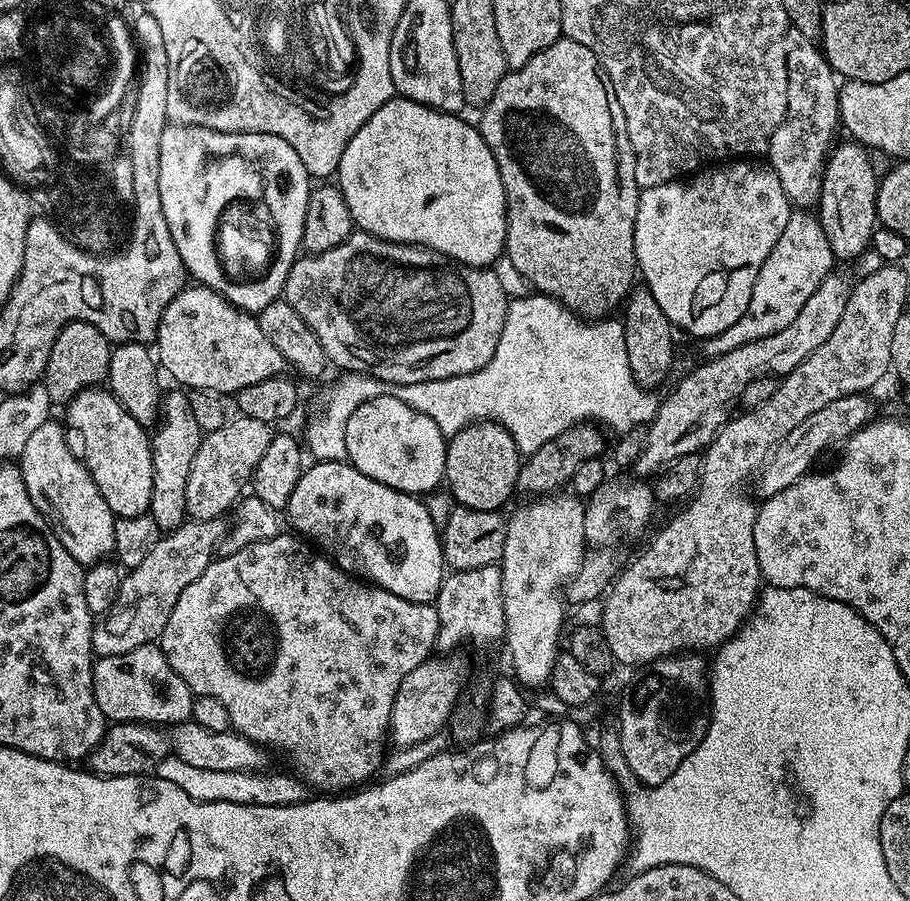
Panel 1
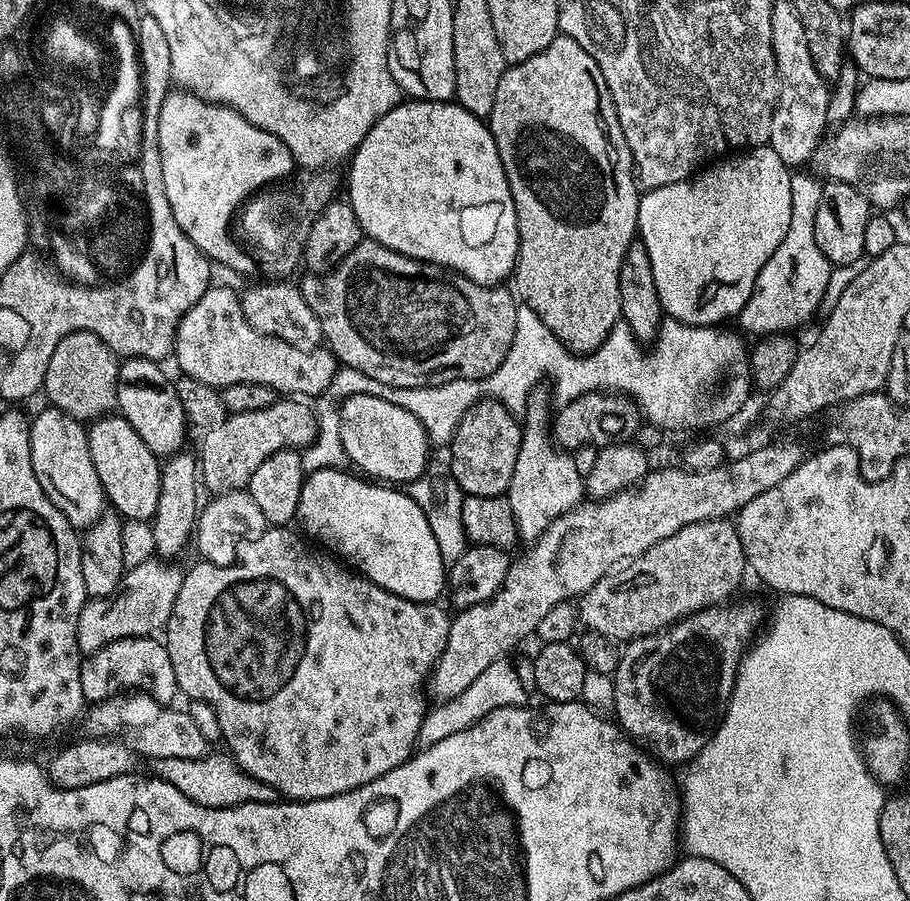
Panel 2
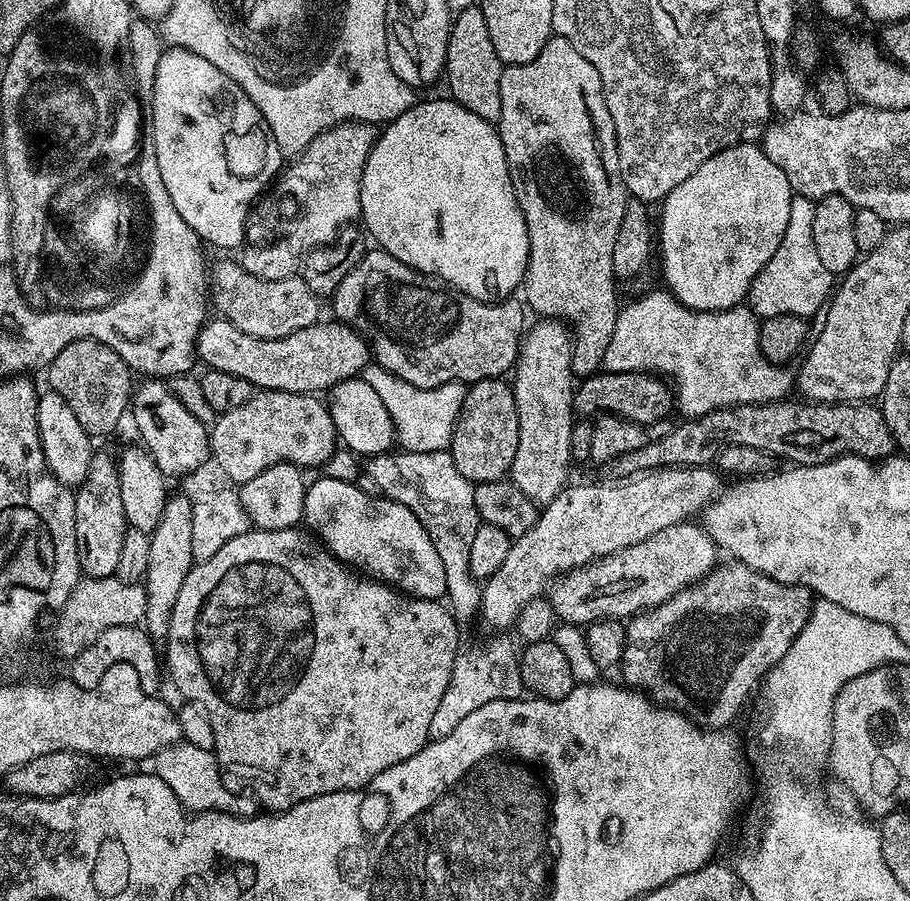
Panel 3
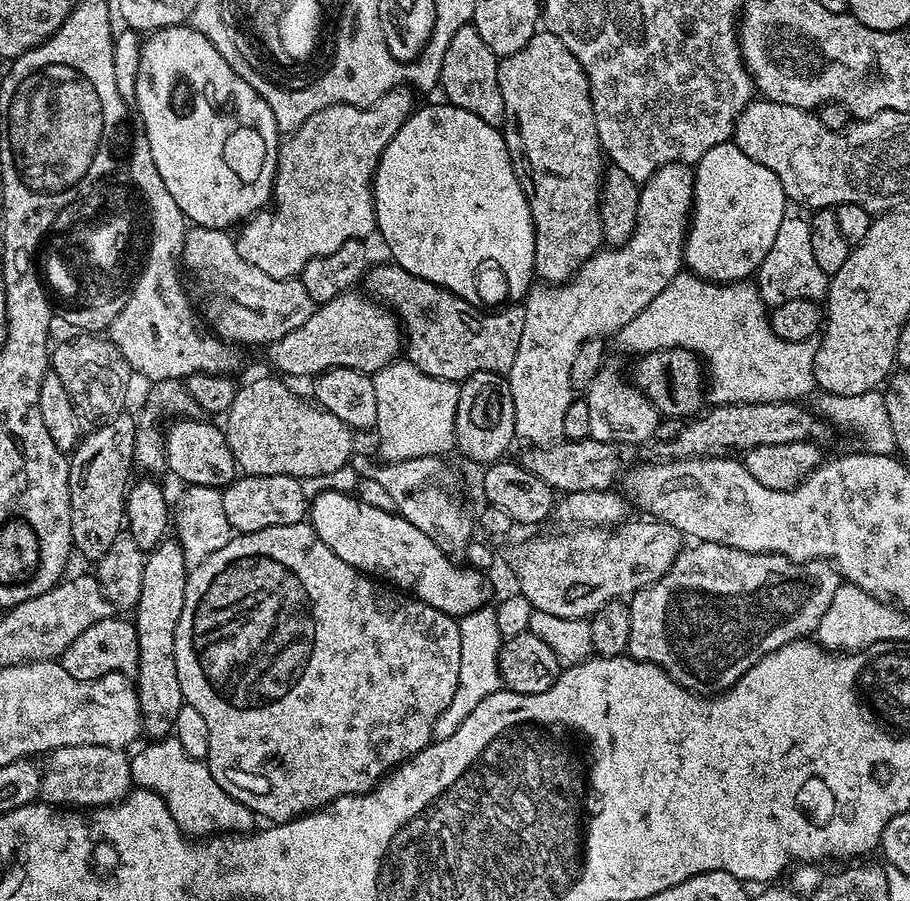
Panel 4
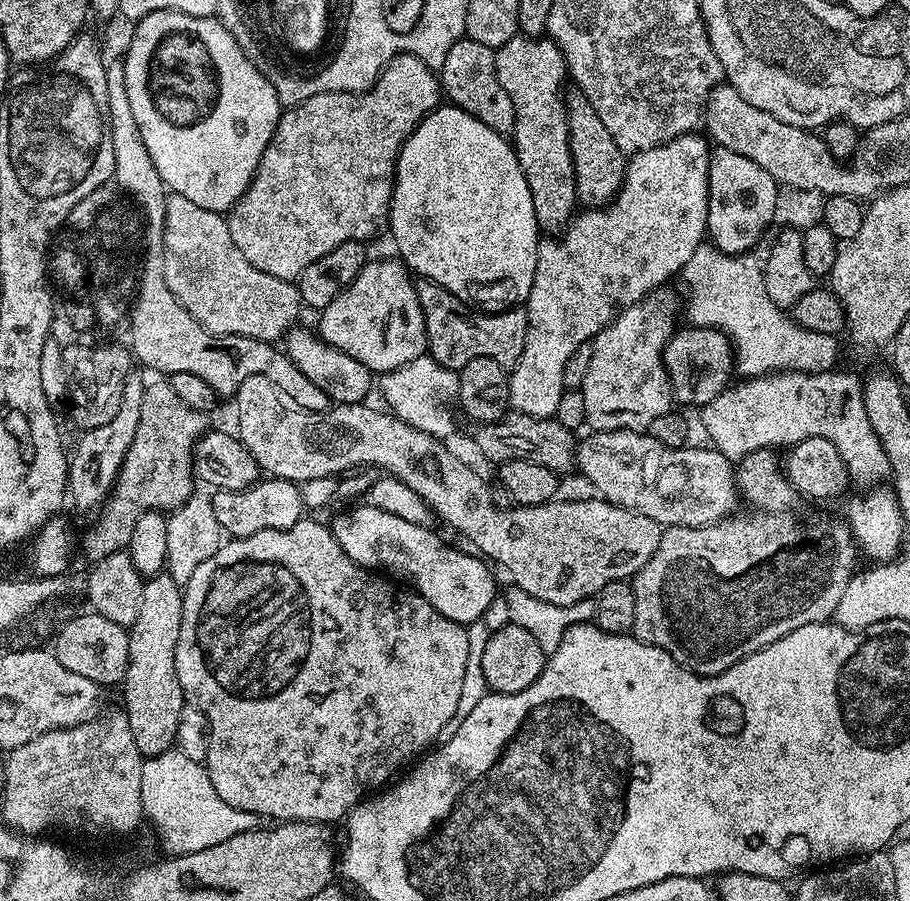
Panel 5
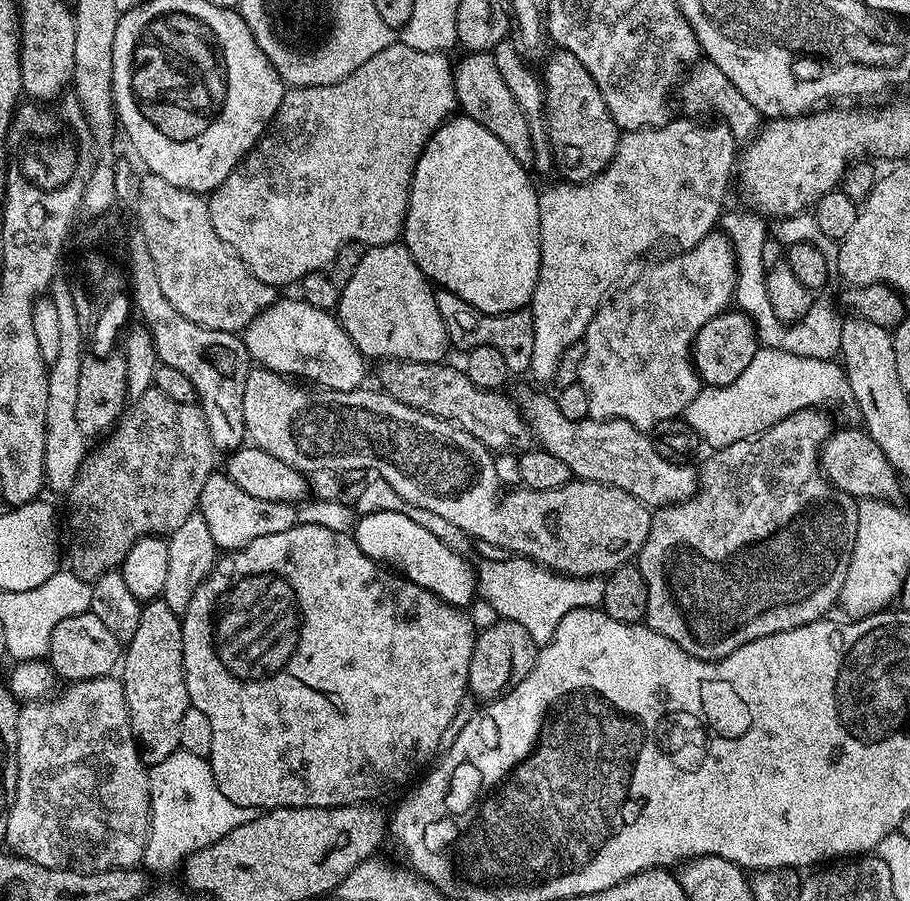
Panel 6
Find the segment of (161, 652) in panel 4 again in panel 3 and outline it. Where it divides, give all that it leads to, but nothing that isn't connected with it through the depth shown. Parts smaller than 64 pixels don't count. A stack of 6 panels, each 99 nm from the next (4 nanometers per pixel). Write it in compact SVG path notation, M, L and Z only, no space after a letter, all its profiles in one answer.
M169 495L166 506L162 510L162 519L158 521L158 526L150 534L152 537L150 562L146 565L146 574L142 581L146 590L146 614L142 621L142 627L156 642L164 642L168 639L174 602L178 602L178 590L182 590L182 582L186 582L186 574L190 574L194 563L192 558L194 546L190 546L190 541L192 541L192 519L194 519L193 503L193 497Z

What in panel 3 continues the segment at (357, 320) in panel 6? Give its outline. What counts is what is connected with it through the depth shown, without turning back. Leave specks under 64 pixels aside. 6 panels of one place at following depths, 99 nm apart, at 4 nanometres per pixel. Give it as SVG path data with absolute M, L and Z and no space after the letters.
M209 319L200 330L197 357L205 360L208 368L246 378L256 390L324 394L338 382L359 377L370 362L367 340L347 324L317 322L286 338L263 340L238 330L234 322L215 319Z

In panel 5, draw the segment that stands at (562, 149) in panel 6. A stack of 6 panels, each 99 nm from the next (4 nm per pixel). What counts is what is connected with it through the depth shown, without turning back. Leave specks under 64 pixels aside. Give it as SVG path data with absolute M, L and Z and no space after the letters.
M572 90L567 93L568 105L568 137L570 138L570 154L574 162L576 175L576 199L584 206L603 206L610 204L618 193L624 181L626 154L610 138L610 130L602 126L602 118L585 98L583 92Z

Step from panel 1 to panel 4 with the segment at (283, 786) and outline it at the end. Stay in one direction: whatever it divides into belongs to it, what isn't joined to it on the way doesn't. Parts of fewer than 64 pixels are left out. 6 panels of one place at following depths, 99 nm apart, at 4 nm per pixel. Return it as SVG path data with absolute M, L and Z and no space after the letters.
M165 738L139 748L131 753L128 761L133 785L159 794L185 836L211 838L217 834L247 834L257 827L256 813L230 798L230 794L214 782L214 774L210 774L207 763L190 758L186 750L182 750L182 742Z

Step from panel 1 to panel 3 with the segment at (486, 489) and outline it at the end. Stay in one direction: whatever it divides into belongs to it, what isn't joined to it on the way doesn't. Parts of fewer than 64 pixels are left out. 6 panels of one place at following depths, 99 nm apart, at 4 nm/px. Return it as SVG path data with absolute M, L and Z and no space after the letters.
M507 379L473 380L467 385L462 410L456 419L450 451L454 458L454 466L458 466L458 474L472 481L473 485L502 480L511 473L514 454L518 454L518 406L514 402L512 386Z

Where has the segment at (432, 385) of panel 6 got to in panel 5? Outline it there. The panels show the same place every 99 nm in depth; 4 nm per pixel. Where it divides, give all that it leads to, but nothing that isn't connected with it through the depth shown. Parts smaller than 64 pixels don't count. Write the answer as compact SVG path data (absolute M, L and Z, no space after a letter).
M513 411L495 424L481 424L475 429L476 448L496 466L511 460L529 460L537 466L546 466L558 474L573 471L576 463L577 437L569 429L563 428L554 418L539 420L521 412Z

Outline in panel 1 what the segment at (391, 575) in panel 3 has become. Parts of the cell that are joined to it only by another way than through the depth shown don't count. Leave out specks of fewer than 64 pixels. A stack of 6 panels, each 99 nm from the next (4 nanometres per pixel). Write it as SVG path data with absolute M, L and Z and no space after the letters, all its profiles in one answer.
M322 460L305 467L294 494L290 494L286 515L297 528L293 529L335 560L343 572L390 590L406 602L435 601L446 565L438 525L430 518L423 499L374 482L343 460Z

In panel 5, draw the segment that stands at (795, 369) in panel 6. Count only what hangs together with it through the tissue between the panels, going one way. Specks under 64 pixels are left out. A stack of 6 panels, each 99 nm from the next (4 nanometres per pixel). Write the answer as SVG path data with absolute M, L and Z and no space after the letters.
M829 370L827 372L778 372L766 376L754 376L751 378L741 379L739 382L733 383L724 389L722 394L718 394L718 398L714 398L714 402L706 402L699 409L700 424L704 427L704 432L709 436L711 447L717 452L721 452L727 460L739 462L743 456L748 456L754 450L759 448L777 449L778 444L783 446L791 446L802 442L806 438L826 438L826 442L834 442L834 446L838 450L838 454L842 454L842 462L847 466L849 473L856 472L884 472L891 473L890 458L886 458L886 450L882 448L882 442L878 438L878 434L874 432L874 426L870 424L870 417L866 414L866 402L864 401L864 385L861 377L851 376L848 372L840 372L841 370Z

